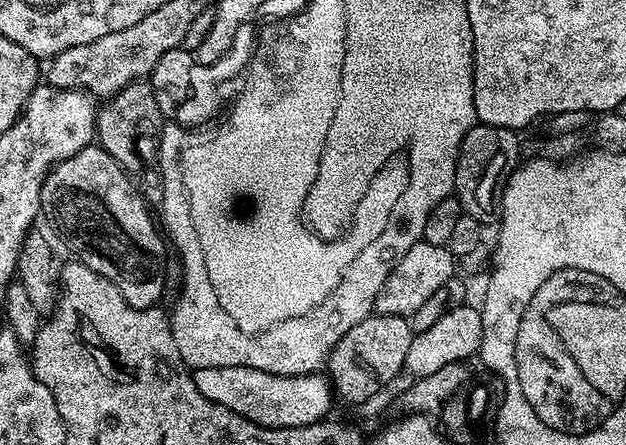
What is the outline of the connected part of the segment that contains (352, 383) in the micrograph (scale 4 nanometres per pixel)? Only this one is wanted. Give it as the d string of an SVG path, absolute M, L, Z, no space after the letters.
M372 313L370 318L361 320L361 324L353 324L349 332L334 339L335 347L327 358L327 366L331 369L330 381L345 397L366 399L368 394L367 386L363 383L363 366L377 381L393 381L399 373L404 373L412 337L411 323L407 318Z

